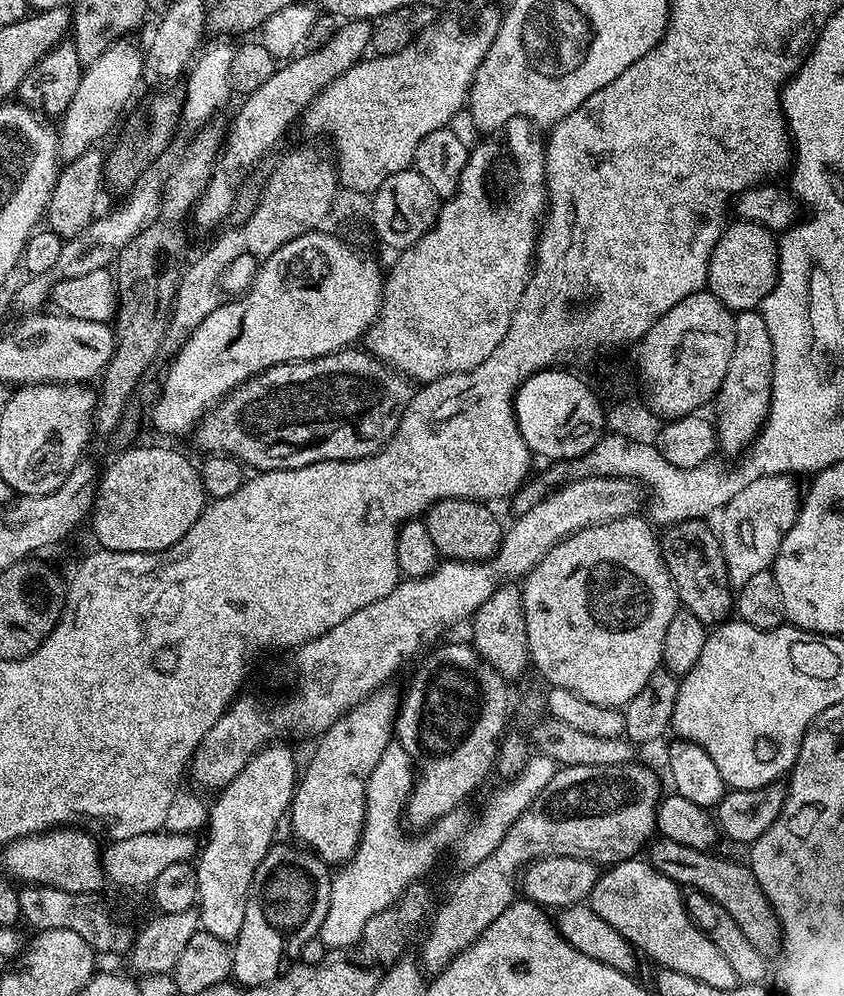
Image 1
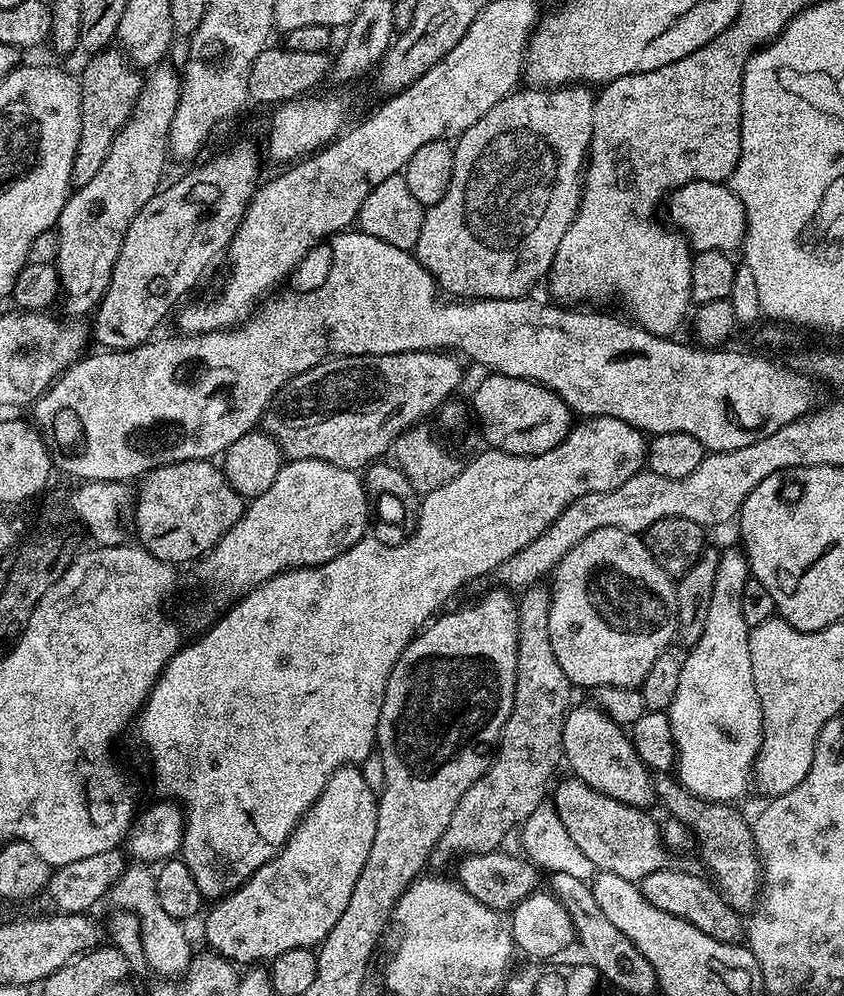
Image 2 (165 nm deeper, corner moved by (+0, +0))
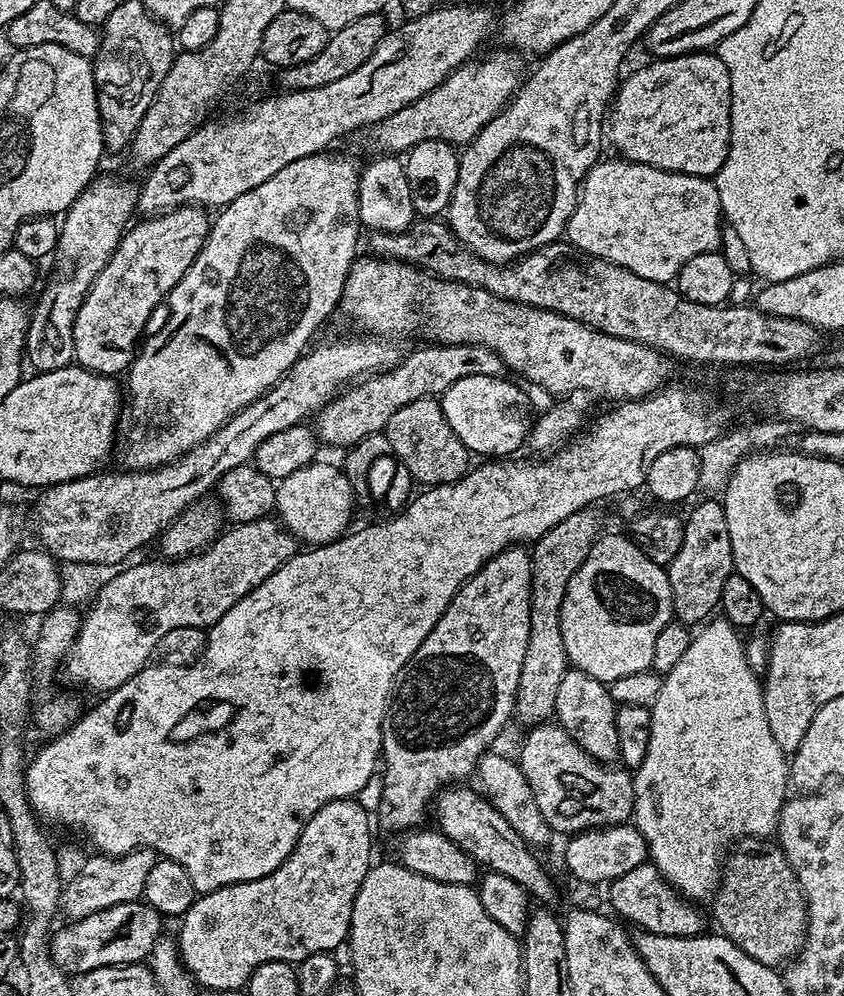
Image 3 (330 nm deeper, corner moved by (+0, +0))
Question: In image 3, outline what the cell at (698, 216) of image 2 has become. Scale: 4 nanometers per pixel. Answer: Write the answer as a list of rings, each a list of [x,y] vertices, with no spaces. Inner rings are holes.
[[[601,159],[588,171],[576,197],[574,214],[566,229],[567,243],[577,253],[588,258],[605,260],[622,266],[638,278],[650,278],[650,282],[668,284],[698,254],[715,252],[721,247],[722,213],[715,183],[707,176],[691,176],[658,170],[654,166],[633,164],[630,160]]]

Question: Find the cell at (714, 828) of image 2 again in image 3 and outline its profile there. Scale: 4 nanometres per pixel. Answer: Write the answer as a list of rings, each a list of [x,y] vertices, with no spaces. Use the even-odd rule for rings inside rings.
[[[771,839],[736,841],[723,861],[720,882],[711,904],[712,916],[720,927],[717,929],[767,968],[779,969],[787,965],[804,946],[804,936],[808,932],[808,902],[784,851]]]

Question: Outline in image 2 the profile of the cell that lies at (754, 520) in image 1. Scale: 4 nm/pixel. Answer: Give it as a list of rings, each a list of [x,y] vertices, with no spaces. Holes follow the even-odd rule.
[[[743,551],[720,552],[718,574],[714,574],[714,594],[710,594],[710,610],[706,610],[706,627],[702,630],[702,638],[698,638],[698,642],[687,649],[688,657],[678,677],[678,690],[667,711],[676,743],[674,772],[678,783],[702,800],[736,802],[747,790],[748,784],[750,788],[756,755],[764,737],[762,710],[748,645],[750,630],[746,626],[746,618],[742,618],[742,586],[746,586],[749,578],[748,560]]]

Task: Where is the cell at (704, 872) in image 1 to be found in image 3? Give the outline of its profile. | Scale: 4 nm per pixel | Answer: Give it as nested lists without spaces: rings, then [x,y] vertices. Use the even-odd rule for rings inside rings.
[[[545,722],[537,724],[527,729],[528,737],[524,740],[524,745],[520,748],[520,756],[518,755],[518,763],[520,768],[526,774],[526,782],[530,782],[530,790],[534,790],[534,802],[538,802],[538,810],[542,810],[542,818],[546,818],[546,822],[552,828],[553,833],[568,832],[567,834],[575,834],[578,832],[586,832],[597,828],[608,828],[612,824],[625,823],[632,816],[632,807],[634,806],[634,786],[632,785],[633,773],[623,766],[609,766],[601,764],[599,760],[590,758],[590,754],[586,754],[586,750],[582,750],[578,746],[578,742],[574,742],[574,738],[570,738],[570,734],[566,734],[566,730],[561,728],[555,722]]]

